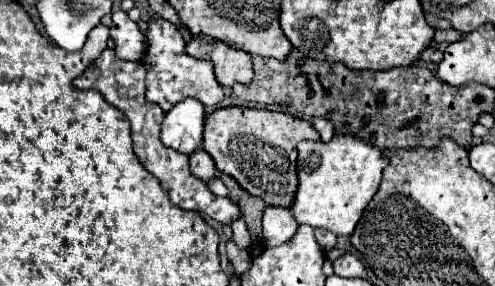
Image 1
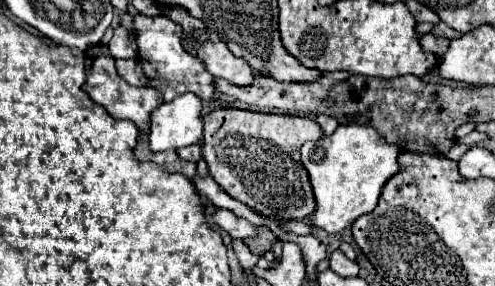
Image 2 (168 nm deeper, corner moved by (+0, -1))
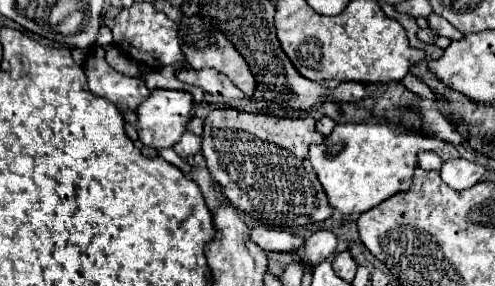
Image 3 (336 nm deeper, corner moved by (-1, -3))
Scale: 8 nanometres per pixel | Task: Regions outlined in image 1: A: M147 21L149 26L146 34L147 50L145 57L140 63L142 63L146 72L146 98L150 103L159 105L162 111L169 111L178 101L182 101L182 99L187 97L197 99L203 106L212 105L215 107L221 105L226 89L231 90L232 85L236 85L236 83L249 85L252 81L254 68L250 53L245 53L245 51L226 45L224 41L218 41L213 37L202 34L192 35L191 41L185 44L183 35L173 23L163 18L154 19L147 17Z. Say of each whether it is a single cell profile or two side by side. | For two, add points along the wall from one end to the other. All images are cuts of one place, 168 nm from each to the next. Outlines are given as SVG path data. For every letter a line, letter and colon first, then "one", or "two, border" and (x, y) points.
A: two, border (186, 44), (185, 50), (189, 54), (212, 63), (214, 77), (225, 89)

